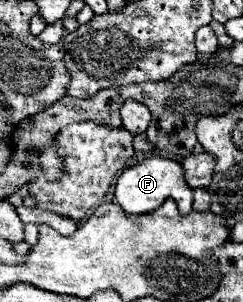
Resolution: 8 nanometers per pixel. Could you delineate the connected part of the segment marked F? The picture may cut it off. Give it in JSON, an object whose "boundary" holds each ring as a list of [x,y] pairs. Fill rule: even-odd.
{"boundary":[[[152,156],[152,158],[138,162],[136,166],[126,168],[116,182],[114,196],[116,196],[116,202],[130,214],[148,214],[148,212],[156,210],[166,198],[176,200],[180,214],[190,214],[194,210],[192,208],[192,204],[194,204],[192,188],[184,180],[182,164],[176,160],[162,158],[162,156]]]}

